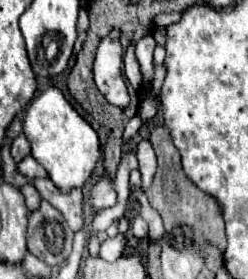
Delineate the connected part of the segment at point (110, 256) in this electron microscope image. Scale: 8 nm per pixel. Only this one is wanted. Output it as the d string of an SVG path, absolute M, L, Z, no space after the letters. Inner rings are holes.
M117 235L115 239L103 241L97 255L101 259L105 259L105 261L113 261L113 259L117 259L123 253L123 249L125 249L125 237L123 235Z

